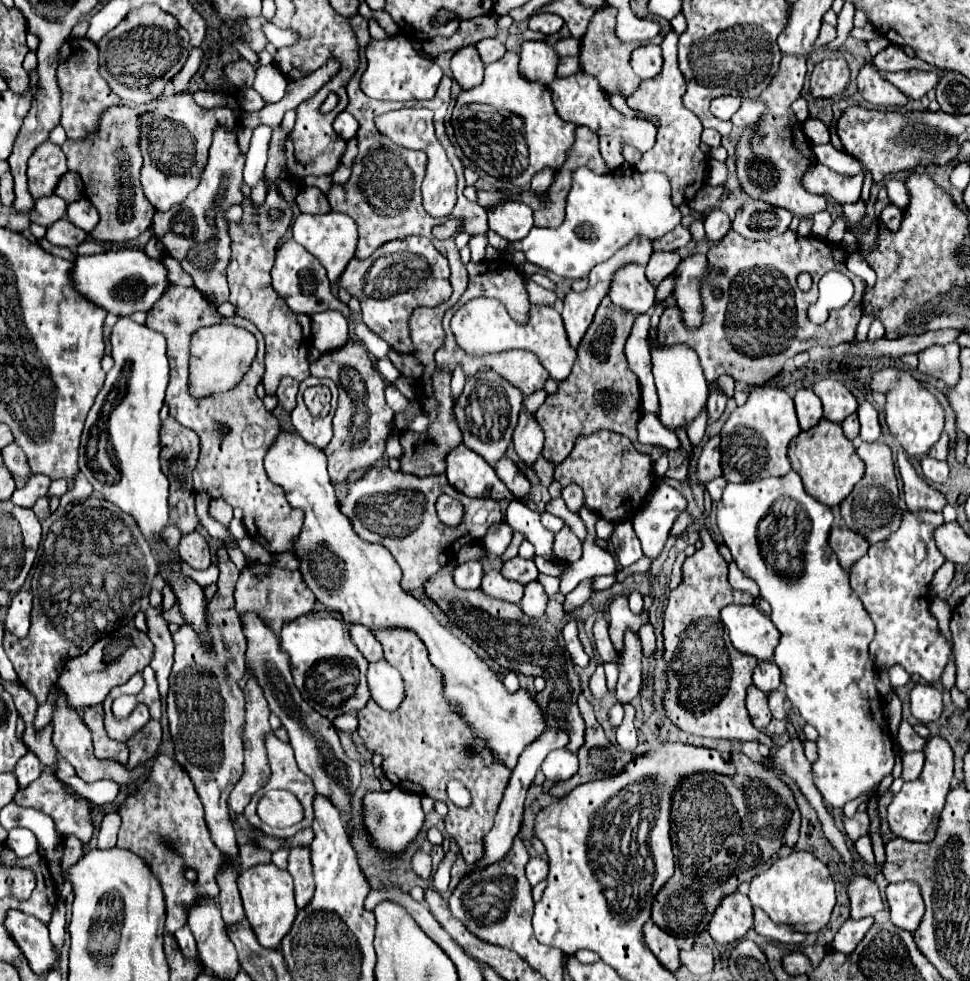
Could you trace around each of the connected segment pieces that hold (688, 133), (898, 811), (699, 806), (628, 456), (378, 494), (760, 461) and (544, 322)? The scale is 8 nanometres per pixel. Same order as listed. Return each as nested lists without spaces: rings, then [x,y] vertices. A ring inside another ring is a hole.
[[[671,30],[661,44],[663,58],[665,58],[661,74],[651,80],[641,80],[639,88],[631,94],[631,98],[627,98],[627,104],[633,110],[653,114],[661,122],[661,126],[657,130],[657,144],[649,152],[643,154],[641,162],[635,164],[635,168],[639,172],[647,172],[647,170],[663,172],[669,178],[671,200],[675,206],[689,202],[697,194],[697,190],[703,188],[705,176],[707,176],[707,166],[709,166],[707,156],[699,148],[699,138],[701,138],[703,126],[701,126],[699,118],[691,110],[687,110],[681,102],[687,82],[677,66],[677,38],[679,36],[675,34],[675,30]]]
[[[931,736],[925,746],[925,768],[921,776],[913,782],[905,782],[901,792],[893,796],[887,808],[887,822],[893,836],[905,838],[909,842],[931,842],[937,832],[939,814],[945,806],[945,796],[951,788],[953,778],[953,750],[941,736]]]
[[[741,752],[731,754],[731,762],[737,768],[737,776],[695,772],[687,780],[681,780],[671,798],[675,874],[657,892],[651,920],[677,938],[703,932],[719,900],[763,872],[783,846],[793,848],[799,840],[801,816],[789,786],[773,770],[767,770]]]
[[[607,430],[593,432],[589,436],[579,436],[571,454],[555,468],[555,480],[561,486],[579,484],[585,492],[585,506],[609,522],[623,522],[639,514],[645,496],[649,496],[655,488],[651,458],[647,454],[637,452],[629,438]],[[613,436],[617,440],[627,440],[627,444],[617,442],[615,448],[609,448],[609,438]]]
[[[373,466],[359,480],[351,482],[345,498],[339,500],[339,510],[349,516],[353,530],[363,540],[383,544],[393,554],[403,572],[403,590],[421,588],[433,574],[455,558],[461,546],[477,544],[489,526],[503,520],[497,500],[469,498],[457,492],[447,482],[445,474],[419,478],[403,472],[395,474],[389,466]],[[443,492],[463,504],[463,518],[455,528],[447,528],[435,512],[435,502]]]
[[[757,386],[743,406],[735,408],[721,428],[721,468],[727,482],[753,482],[769,476],[783,476],[791,470],[787,446],[801,432],[793,398],[781,388]]]
[[[473,298],[465,306],[461,306],[451,318],[451,332],[455,334],[457,344],[467,354],[475,354],[475,356],[497,354],[513,348],[531,350],[533,354],[539,356],[549,376],[557,382],[563,382],[571,374],[571,366],[575,362],[575,350],[569,348],[561,314],[553,306],[531,306],[529,324],[521,326],[509,316],[507,308],[499,300]]]

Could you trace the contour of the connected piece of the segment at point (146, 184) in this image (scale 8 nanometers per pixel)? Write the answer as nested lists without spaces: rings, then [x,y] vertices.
[[[167,96],[159,102],[151,104],[151,110],[141,116],[141,150],[143,150],[143,170],[141,184],[147,200],[155,206],[155,210],[169,210],[173,204],[183,202],[191,190],[199,184],[199,174],[207,164],[209,152],[209,126],[211,136],[219,126],[227,126],[229,130],[237,128],[237,116],[231,108],[201,108],[191,96]]]

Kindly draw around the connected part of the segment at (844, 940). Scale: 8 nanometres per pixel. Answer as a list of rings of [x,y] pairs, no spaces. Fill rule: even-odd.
[[[849,918],[841,928],[839,932],[835,934],[831,946],[843,954],[851,954],[857,944],[863,940],[863,936],[867,934],[867,930],[871,928],[873,924],[873,918],[861,918],[861,920],[853,920]]]

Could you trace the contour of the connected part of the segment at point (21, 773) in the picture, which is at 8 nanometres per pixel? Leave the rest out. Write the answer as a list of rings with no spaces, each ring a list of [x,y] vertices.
[[[27,752],[23,758],[19,758],[17,766],[15,766],[15,776],[19,780],[19,786],[25,788],[29,786],[33,780],[37,780],[43,772],[43,766],[39,764],[39,758],[33,752]]]

